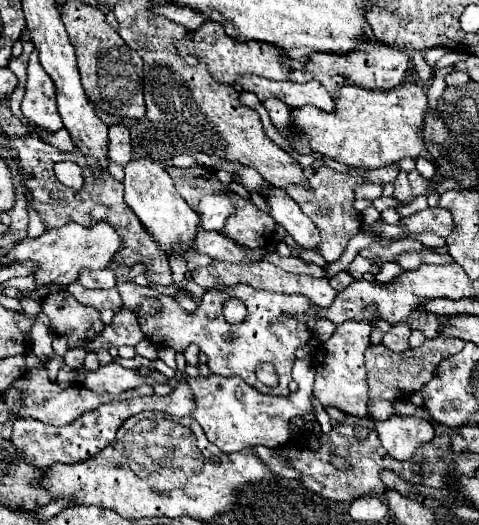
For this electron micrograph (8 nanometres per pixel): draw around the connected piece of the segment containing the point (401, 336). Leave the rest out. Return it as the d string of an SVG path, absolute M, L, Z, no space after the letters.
M400 322L400 324L394 324L382 338L382 344L394 352L402 352L408 348L408 336L410 336L410 328Z

